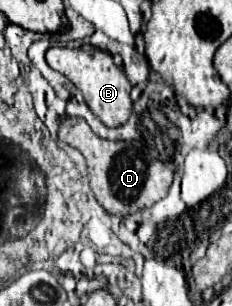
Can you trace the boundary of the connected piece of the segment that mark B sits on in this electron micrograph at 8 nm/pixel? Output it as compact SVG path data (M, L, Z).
M52 47L46 53L46 61L54 71L64 73L84 95L84 101L92 109L92 113L106 125L106 127L118 127L124 125L132 113L132 99L126 75L122 69L118 69L112 61L112 55L100 49L68 49L68 47Z

